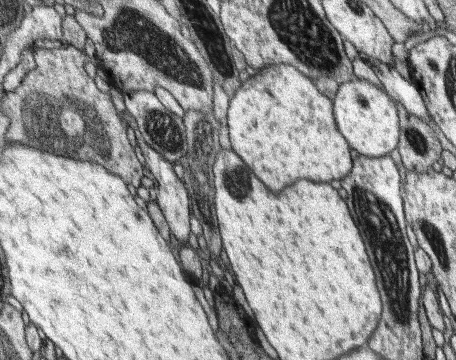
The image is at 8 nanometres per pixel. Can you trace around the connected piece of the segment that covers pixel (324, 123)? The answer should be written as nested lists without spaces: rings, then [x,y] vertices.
[[[291,64],[267,66],[243,87],[240,87],[230,100],[228,123],[232,147],[253,173],[267,186],[279,194],[299,180],[310,179],[316,182],[330,182],[333,179],[344,180],[354,170],[352,145],[347,136],[340,130],[335,117],[335,102],[325,95],[317,81]]]

